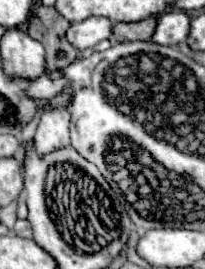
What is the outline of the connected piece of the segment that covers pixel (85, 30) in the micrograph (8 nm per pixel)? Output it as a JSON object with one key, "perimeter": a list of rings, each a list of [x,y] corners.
{"perimeter":[[[88,17],[80,23],[72,23],[66,37],[78,51],[82,51],[88,47],[96,47],[102,39],[110,39],[112,25],[114,23],[106,17]]]}

